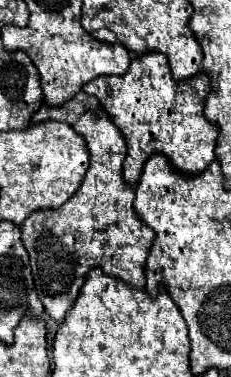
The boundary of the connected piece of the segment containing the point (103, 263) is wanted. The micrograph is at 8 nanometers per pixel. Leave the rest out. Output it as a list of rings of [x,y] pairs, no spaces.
[[[97,108],[85,112],[73,128],[85,138],[91,160],[81,186],[63,206],[39,210],[21,224],[21,240],[31,256],[35,292],[43,302],[45,312],[57,324],[63,322],[65,314],[75,304],[85,274],[95,266],[133,288],[145,288],[145,260],[155,238],[155,232],[135,214],[135,194],[121,178],[127,148],[111,118],[103,108]]]

